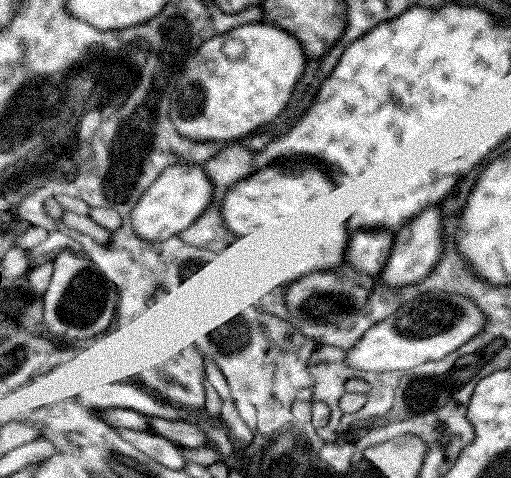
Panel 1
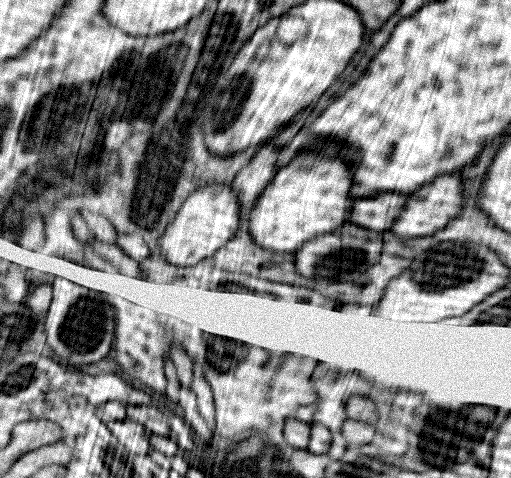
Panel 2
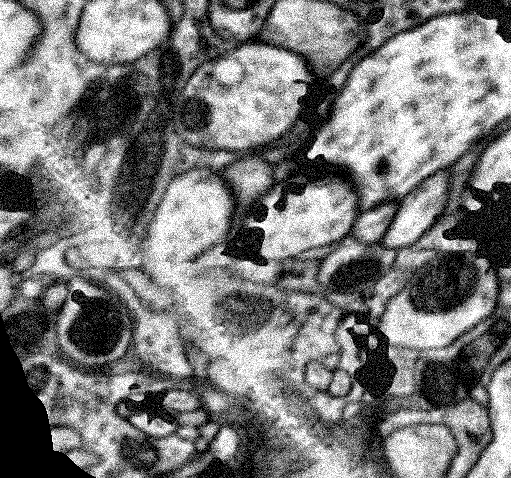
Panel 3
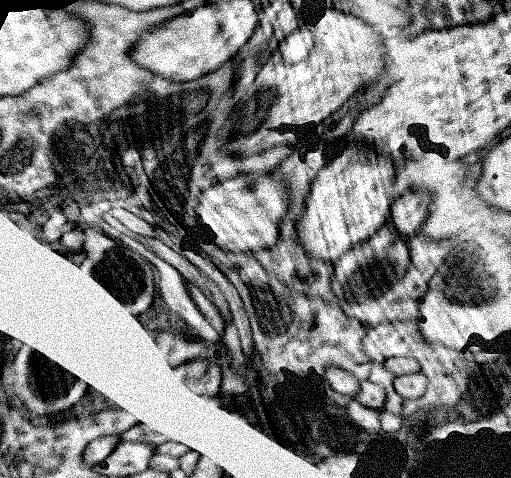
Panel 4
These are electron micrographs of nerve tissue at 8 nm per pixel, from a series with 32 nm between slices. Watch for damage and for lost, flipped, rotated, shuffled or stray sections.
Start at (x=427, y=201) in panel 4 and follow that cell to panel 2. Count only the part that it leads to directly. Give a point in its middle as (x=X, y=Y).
(x=377, y=214)

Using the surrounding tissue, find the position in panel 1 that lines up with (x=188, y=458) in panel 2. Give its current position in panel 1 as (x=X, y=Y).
(x=231, y=461)

